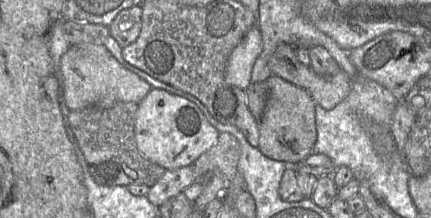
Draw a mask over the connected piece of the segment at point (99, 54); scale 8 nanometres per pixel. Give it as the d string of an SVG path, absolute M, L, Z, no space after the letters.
M81 43L72 45L60 60L62 96L71 110L88 107L108 108L119 102L139 104L152 86L137 74L126 69L104 44Z

